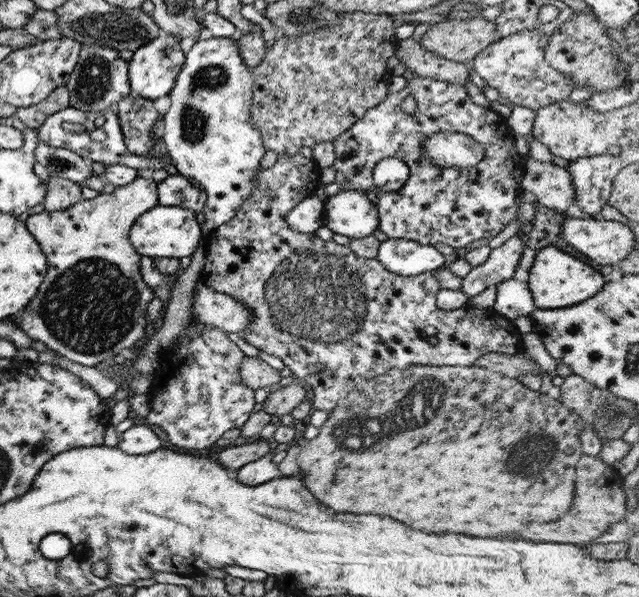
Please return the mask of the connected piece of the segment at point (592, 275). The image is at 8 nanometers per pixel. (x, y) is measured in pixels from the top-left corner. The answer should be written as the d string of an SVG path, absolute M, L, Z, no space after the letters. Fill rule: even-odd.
M553 246L542 247L535 252L525 282L531 292L534 307L541 310L559 309L581 303L605 285L603 276L597 270Z

